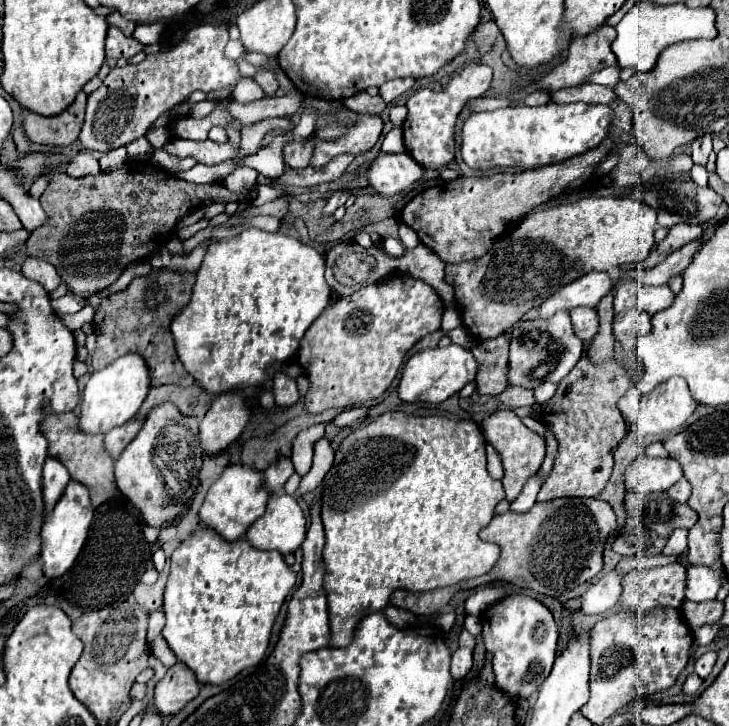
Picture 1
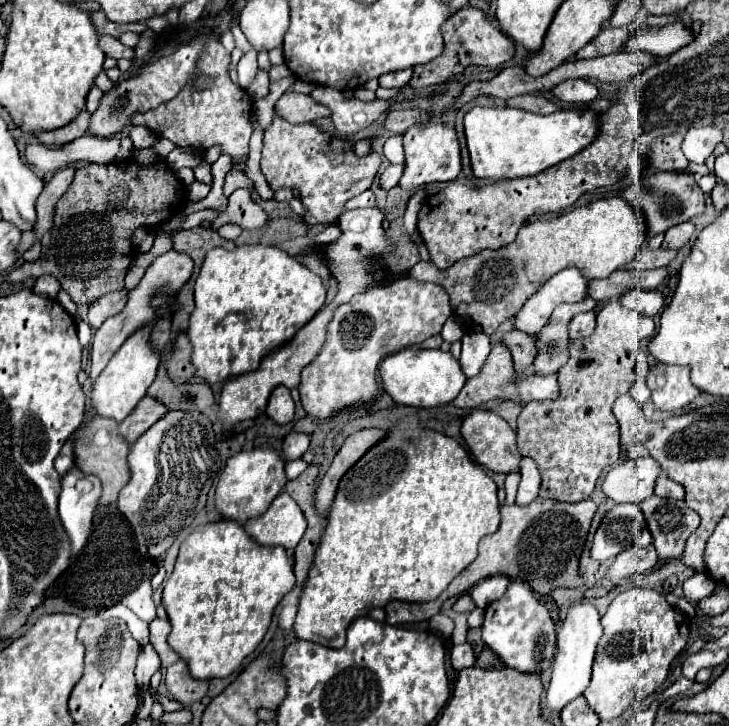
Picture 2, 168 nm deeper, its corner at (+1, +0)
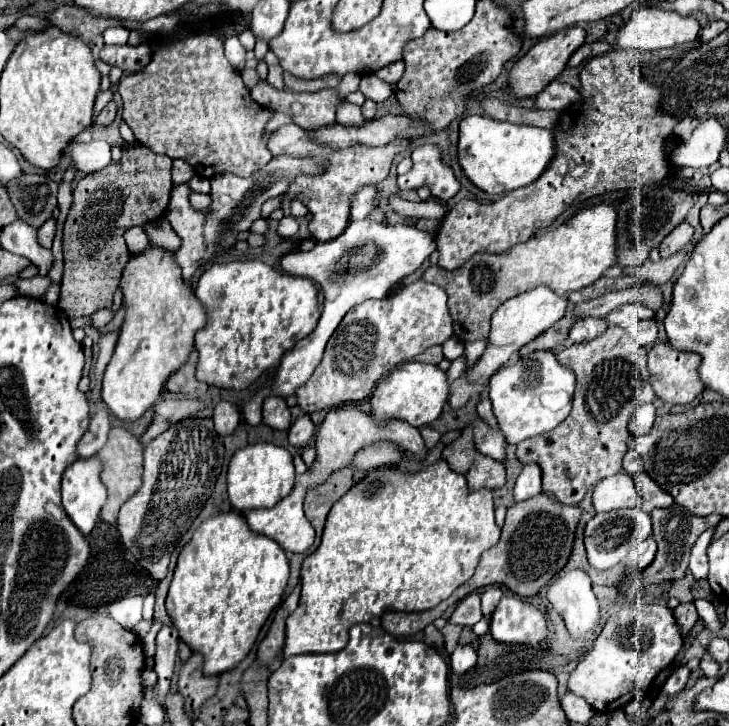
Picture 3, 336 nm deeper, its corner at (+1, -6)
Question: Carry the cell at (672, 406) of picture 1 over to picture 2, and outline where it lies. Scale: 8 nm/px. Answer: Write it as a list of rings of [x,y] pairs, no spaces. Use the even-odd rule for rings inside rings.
[[[656,364],[648,372],[648,388],[652,390],[654,408],[668,414],[678,414],[700,394],[700,390],[690,382],[688,368],[666,364]]]

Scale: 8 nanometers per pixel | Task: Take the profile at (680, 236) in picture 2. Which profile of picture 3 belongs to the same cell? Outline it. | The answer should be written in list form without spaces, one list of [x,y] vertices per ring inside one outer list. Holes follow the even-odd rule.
[[[682,222],[682,226],[676,226],[660,244],[660,256],[668,258],[672,254],[676,254],[678,250],[682,250],[694,236],[694,228],[686,222]]]

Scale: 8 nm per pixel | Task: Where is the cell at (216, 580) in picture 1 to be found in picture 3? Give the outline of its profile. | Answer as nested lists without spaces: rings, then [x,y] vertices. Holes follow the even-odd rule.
[[[222,512],[210,516],[198,526],[192,540],[182,548],[178,556],[174,578],[166,598],[166,608],[176,630],[180,632],[180,640],[184,640],[194,652],[200,652],[204,656],[206,676],[222,674],[246,658],[270,612],[282,602],[288,574],[288,558],[282,546],[278,546],[278,542],[274,542],[272,538],[254,534],[246,526],[246,518],[242,512]]]

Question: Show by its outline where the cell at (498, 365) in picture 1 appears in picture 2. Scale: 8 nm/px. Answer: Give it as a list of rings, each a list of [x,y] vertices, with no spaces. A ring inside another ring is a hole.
[[[510,330],[502,336],[502,342],[504,346],[510,350],[512,354],[512,362],[514,362],[514,370],[516,374],[524,374],[526,368],[532,366],[532,360],[534,360],[534,352],[536,352],[536,346],[534,346],[534,336],[526,334],[526,332],[518,332],[518,330]]]

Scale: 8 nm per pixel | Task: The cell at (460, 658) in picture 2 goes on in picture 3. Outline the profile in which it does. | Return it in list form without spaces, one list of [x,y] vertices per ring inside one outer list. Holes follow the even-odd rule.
[[[456,646],[450,656],[450,668],[454,674],[464,674],[476,664],[476,650],[472,646]]]

